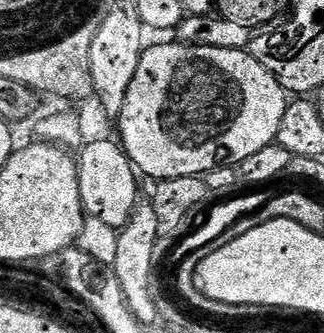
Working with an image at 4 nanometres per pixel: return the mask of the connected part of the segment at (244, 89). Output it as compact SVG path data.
M180 40L172 41L161 42L158 46L150 45L146 49L139 60L139 66L135 68L135 76L131 79L131 88L127 88L127 100L123 100L123 112L119 119L119 125L121 125L119 142L125 155L133 161L134 167L144 177L146 174L147 177L153 178L152 180L178 178L179 176L204 176L211 173L216 166L240 167L241 162L247 160L247 156L274 145L277 141L279 124L283 124L283 112L287 105L287 92L279 84L279 80L275 80L275 76L271 76L271 72L267 72L267 68L263 68L263 64L259 64L259 60L255 60L253 55L245 50L189 46Z

